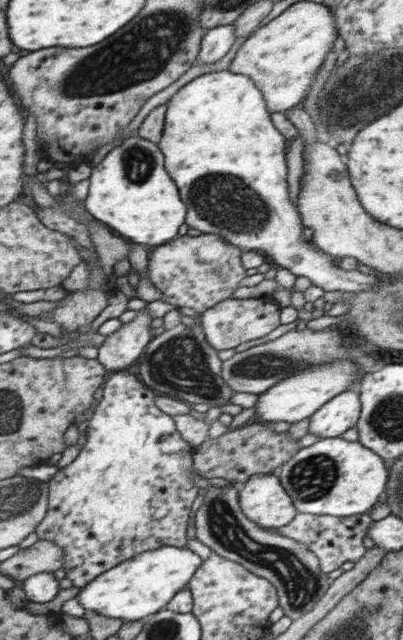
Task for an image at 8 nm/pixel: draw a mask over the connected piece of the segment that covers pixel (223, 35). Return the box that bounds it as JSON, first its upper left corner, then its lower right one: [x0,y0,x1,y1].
[198,23,237,64]

